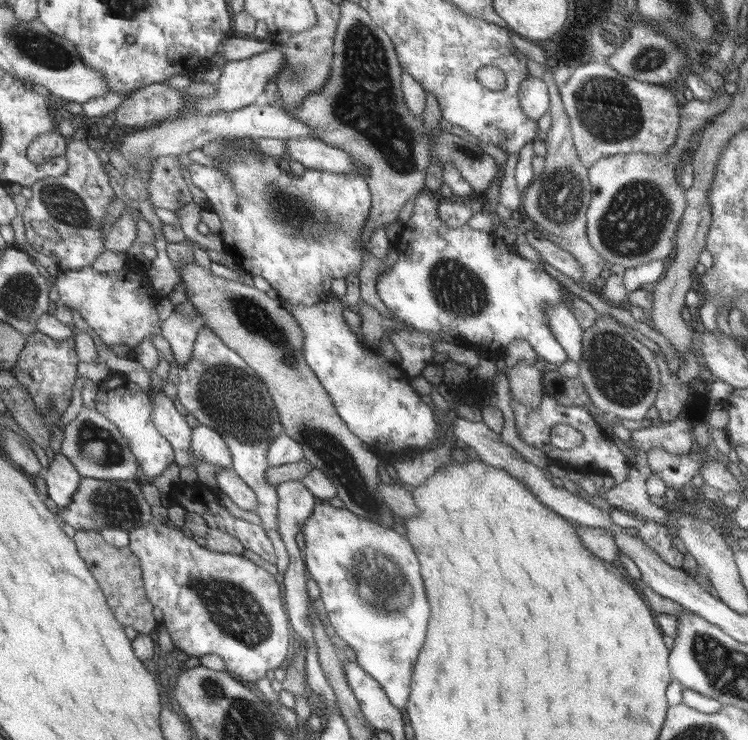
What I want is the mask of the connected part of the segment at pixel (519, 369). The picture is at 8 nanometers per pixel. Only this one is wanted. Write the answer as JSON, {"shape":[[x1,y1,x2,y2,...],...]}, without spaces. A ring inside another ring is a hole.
{"shape":[[518,361,516,365,507,368,506,377,511,390,511,398,526,404,528,408,536,410,543,399,542,371,546,368,538,368,536,363,530,364,526,361]]}

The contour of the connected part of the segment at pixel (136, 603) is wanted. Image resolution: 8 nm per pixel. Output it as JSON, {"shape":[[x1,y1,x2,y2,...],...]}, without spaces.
{"shape":[[90,529,76,531,74,543,78,555,89,564,90,573,103,590,108,607,116,616,118,623,132,626,138,633,147,635,150,635,154,629,157,630,159,623,153,616,154,606,149,602,145,591,144,568,129,546,124,548,111,546,98,531]]}

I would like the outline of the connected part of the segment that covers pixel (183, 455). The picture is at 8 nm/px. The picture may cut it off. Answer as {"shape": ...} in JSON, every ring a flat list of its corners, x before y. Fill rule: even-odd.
{"shape":[[151,390,151,419,160,434,173,446,174,462,181,468,188,466,191,458,188,450,191,446,193,428,188,425,186,417,182,415,173,400,161,391]]}

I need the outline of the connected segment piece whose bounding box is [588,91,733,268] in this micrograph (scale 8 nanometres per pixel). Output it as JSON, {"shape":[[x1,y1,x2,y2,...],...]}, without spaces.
{"shape":[[721,91,712,101,684,101,680,109,682,122,678,138,674,148,670,148,663,157,620,153,597,160,596,164,590,166,593,190,588,210,588,239,602,258,613,265,632,268,668,257,674,248,681,218,686,210,687,191,678,184,678,162,688,152,694,132,724,112,732,98,732,95]]}

